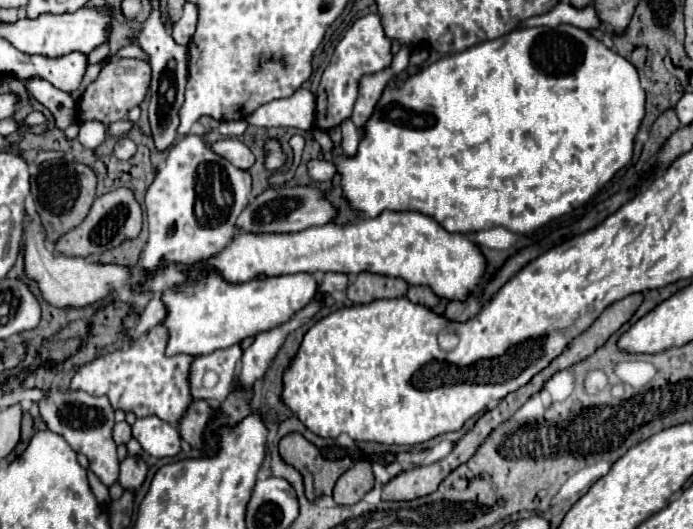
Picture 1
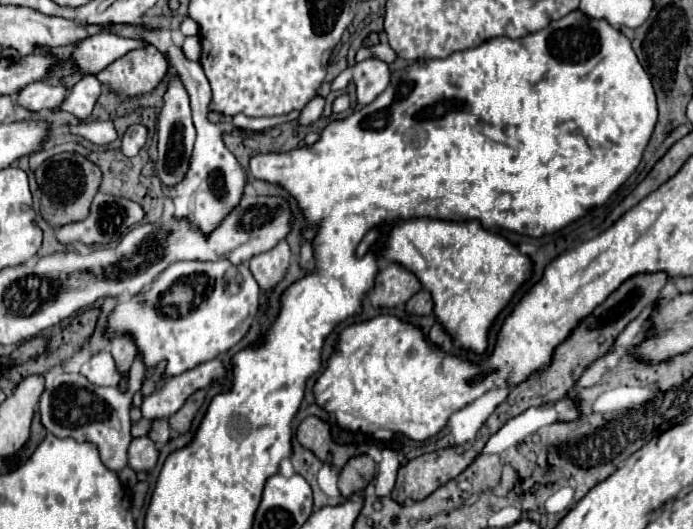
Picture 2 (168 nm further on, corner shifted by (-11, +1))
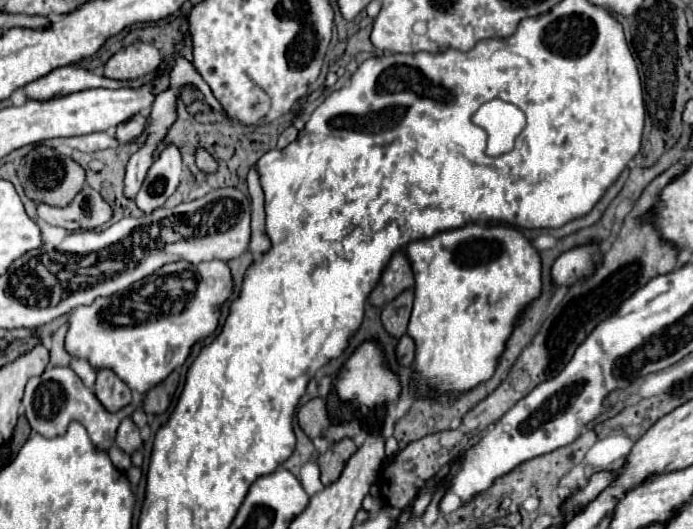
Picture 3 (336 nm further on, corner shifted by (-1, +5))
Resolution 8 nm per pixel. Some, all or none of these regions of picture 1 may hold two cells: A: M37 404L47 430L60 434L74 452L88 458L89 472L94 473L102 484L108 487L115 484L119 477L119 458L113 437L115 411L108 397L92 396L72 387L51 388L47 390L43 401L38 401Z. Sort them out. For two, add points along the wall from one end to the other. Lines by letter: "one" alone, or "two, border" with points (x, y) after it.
A: one

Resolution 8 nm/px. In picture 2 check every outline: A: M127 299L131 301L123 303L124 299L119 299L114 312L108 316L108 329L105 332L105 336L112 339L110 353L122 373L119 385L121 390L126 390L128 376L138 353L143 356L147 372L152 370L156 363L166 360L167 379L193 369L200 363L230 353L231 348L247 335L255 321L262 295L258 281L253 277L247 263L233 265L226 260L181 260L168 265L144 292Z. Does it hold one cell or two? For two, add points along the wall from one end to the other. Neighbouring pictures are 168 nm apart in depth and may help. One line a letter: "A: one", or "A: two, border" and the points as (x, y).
A: two, border (111, 337), (118, 333), (128, 332), (134, 340), (138, 352)

